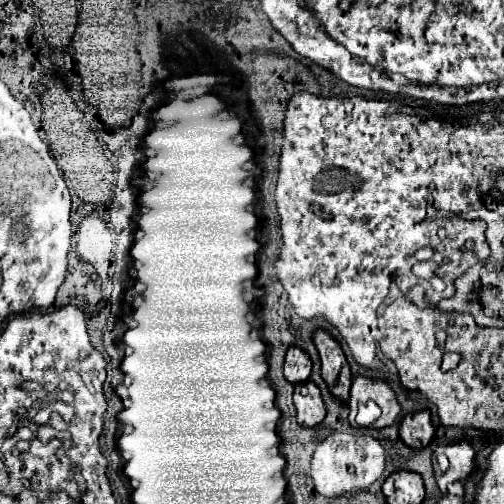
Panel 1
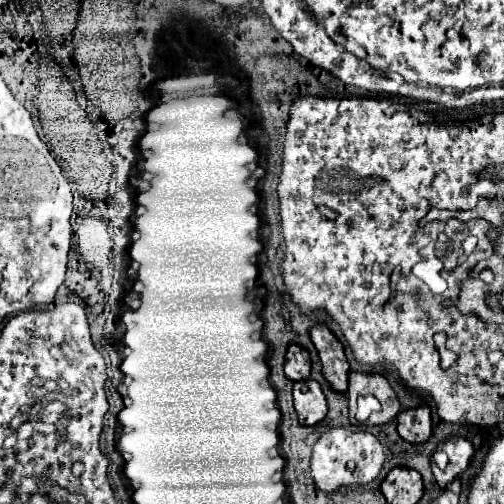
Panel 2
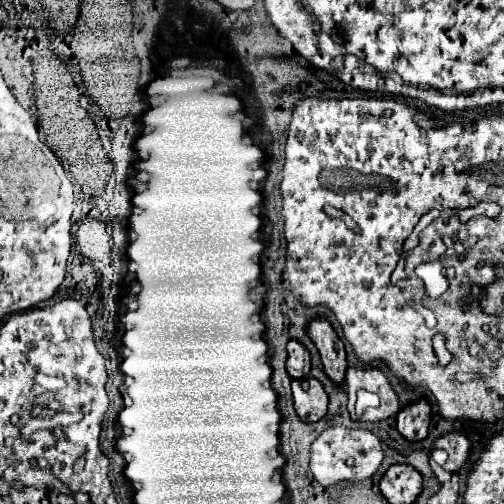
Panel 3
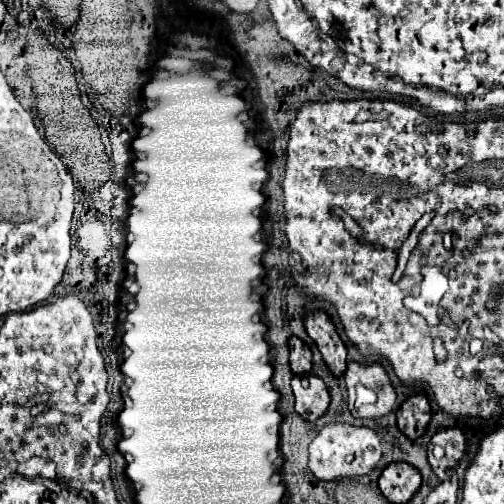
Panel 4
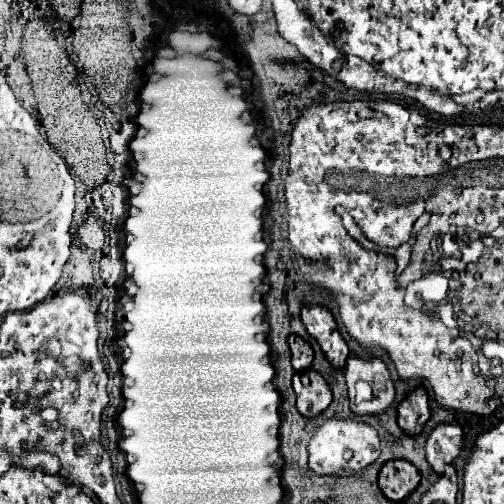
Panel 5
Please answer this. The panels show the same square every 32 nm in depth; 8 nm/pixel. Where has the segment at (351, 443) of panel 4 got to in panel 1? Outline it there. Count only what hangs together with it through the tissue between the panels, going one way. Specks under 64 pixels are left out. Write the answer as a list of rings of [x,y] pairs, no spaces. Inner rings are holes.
[[[332,432],[326,440],[318,442],[312,458],[312,480],[318,494],[326,498],[356,494],[368,490],[384,472],[384,448],[372,436],[354,436],[348,432]]]

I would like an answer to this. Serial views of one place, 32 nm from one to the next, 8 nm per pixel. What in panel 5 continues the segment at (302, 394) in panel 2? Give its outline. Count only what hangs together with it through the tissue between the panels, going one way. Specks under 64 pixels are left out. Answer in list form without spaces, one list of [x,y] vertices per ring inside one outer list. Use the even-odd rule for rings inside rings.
[[[314,370],[294,374],[292,388],[296,392],[296,410],[304,418],[316,418],[332,402],[332,392],[328,384]]]

